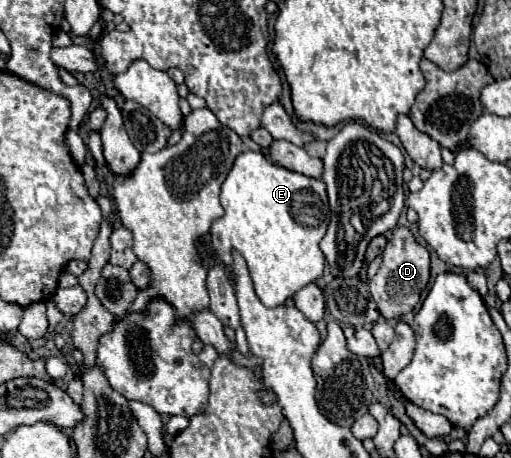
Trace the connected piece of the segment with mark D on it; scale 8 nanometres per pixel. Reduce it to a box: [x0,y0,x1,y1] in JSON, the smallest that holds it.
[368,226,430,320]

